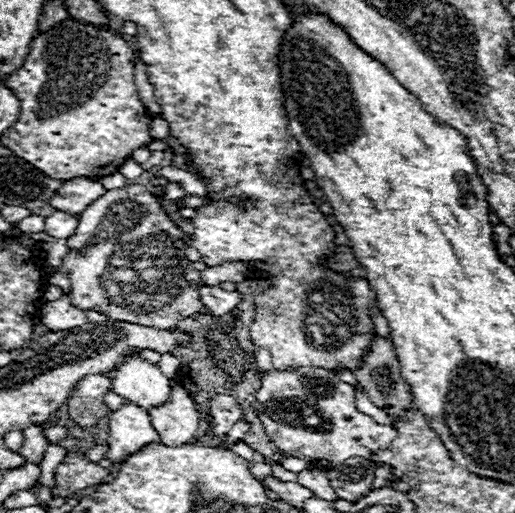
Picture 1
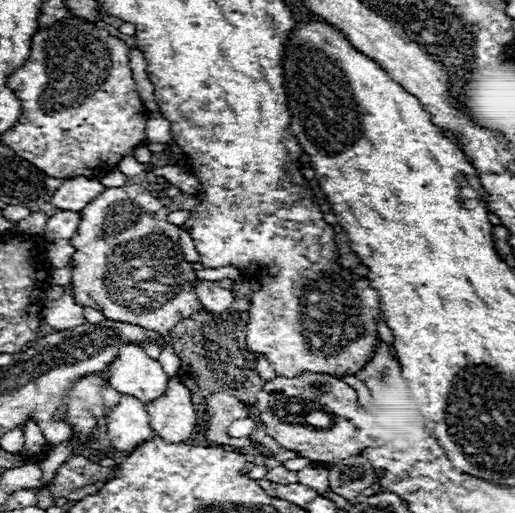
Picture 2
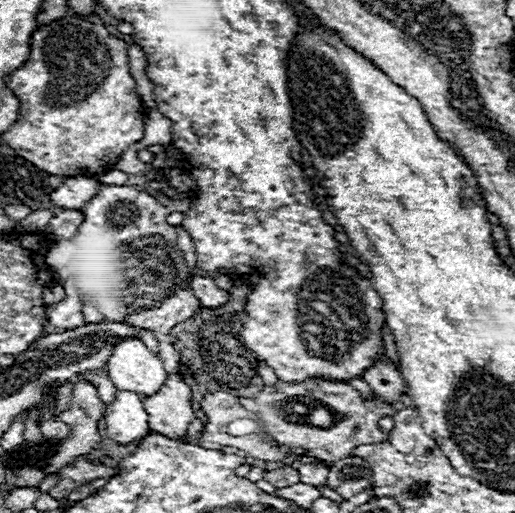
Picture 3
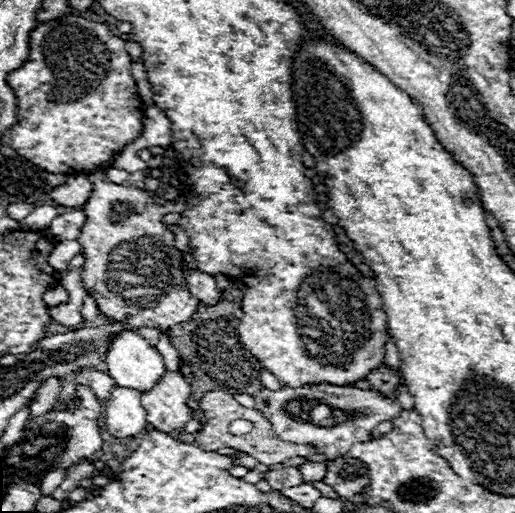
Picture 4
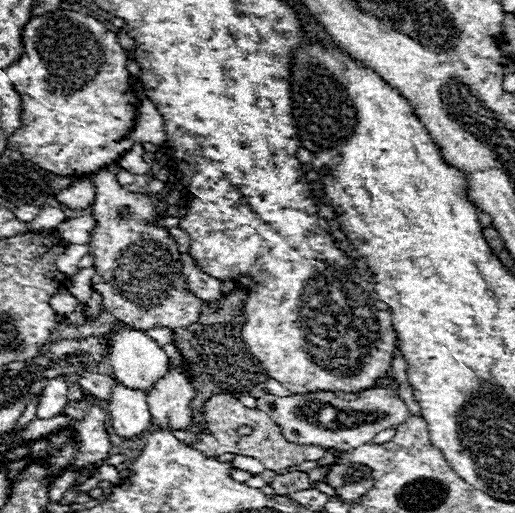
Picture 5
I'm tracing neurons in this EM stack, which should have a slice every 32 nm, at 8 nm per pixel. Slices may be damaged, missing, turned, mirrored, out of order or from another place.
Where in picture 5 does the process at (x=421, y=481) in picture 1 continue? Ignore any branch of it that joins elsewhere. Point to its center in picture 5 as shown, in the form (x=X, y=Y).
(x=431, y=508)

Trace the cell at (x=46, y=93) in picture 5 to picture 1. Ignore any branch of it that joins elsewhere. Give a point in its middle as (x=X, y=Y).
(x=81, y=117)

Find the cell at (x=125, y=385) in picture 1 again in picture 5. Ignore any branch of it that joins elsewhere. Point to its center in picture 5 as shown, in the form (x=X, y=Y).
(x=138, y=362)

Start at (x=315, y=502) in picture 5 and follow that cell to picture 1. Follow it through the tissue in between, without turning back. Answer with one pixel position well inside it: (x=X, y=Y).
(x=292, y=494)

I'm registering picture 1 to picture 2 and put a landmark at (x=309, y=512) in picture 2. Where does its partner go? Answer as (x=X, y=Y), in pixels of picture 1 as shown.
(x=309, y=512)

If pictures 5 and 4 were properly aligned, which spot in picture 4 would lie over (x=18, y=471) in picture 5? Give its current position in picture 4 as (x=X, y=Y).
(x=12, y=467)

